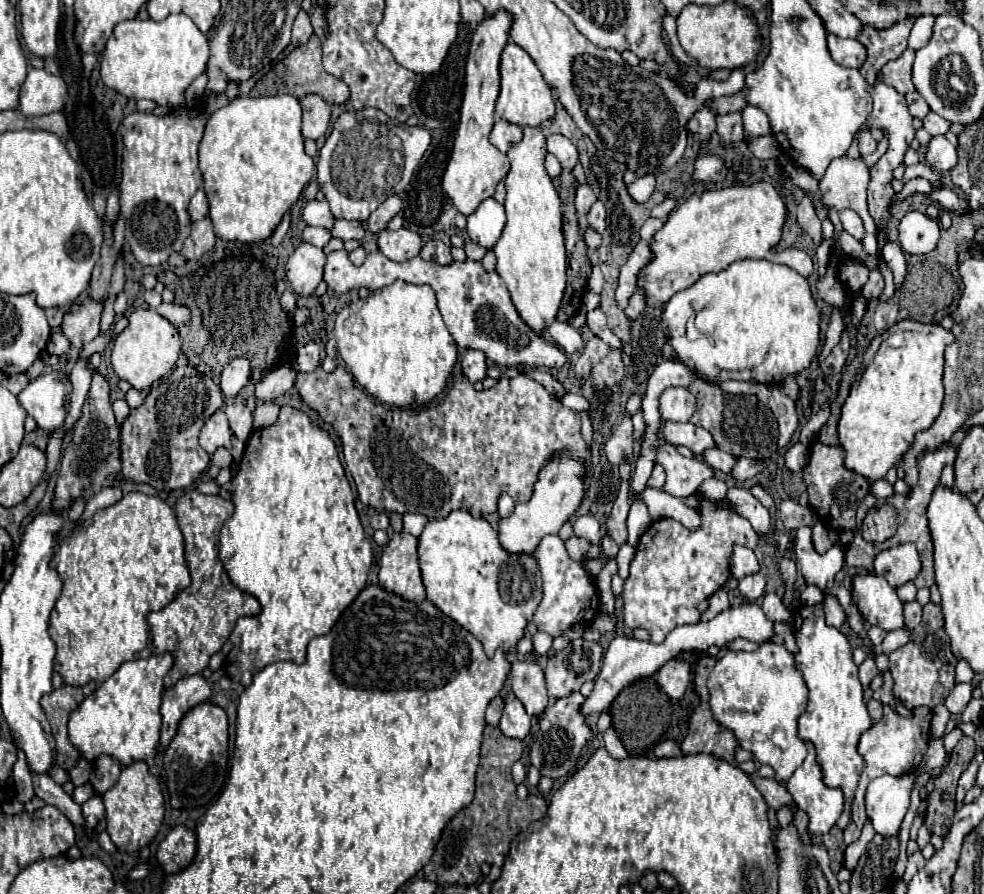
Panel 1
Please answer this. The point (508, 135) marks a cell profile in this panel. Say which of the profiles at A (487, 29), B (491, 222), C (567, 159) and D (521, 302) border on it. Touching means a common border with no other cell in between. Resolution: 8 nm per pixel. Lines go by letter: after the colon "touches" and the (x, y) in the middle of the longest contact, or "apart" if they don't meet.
A: touches (491, 142)
B: apart
C: apart
D: touches (516, 142)

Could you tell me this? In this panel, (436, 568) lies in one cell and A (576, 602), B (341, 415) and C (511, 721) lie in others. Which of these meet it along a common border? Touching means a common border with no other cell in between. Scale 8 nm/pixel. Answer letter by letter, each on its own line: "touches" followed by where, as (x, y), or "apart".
A: touches (541, 585)
B: touches (457, 510)
C: apart

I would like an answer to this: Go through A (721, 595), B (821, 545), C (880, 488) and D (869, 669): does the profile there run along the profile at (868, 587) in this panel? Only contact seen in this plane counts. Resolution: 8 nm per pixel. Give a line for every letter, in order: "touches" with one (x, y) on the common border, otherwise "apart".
A: apart
B: apart
C: apart
D: apart

